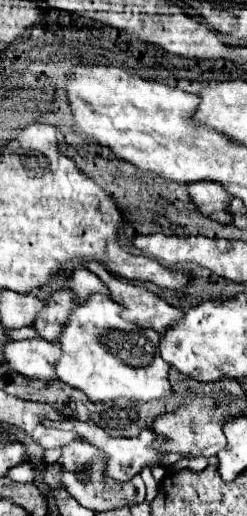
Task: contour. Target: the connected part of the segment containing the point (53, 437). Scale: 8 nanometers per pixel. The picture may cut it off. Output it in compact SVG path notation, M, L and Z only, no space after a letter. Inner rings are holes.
M45 427L45 439L42 438L38 442L45 449L52 449L62 448L75 440L79 440L79 436L75 432Z

